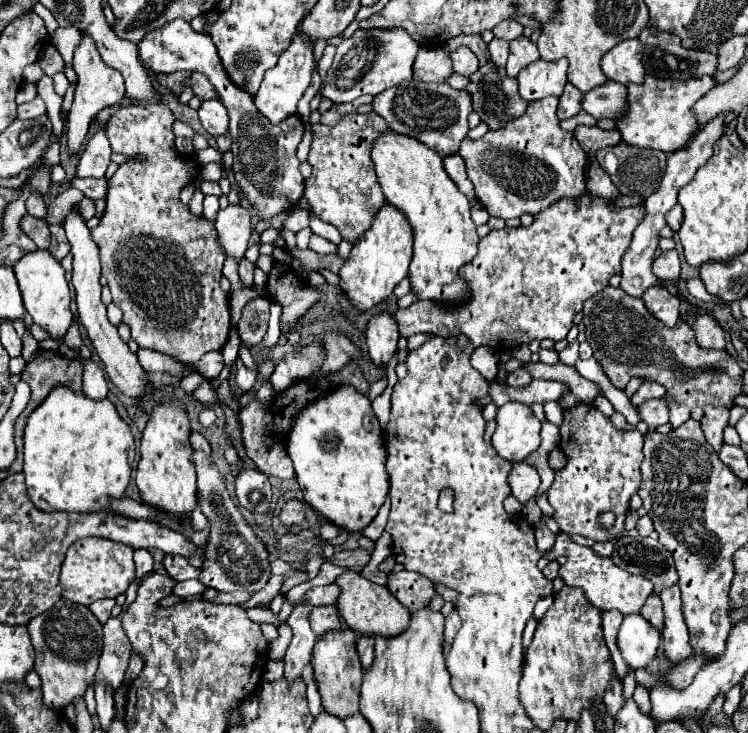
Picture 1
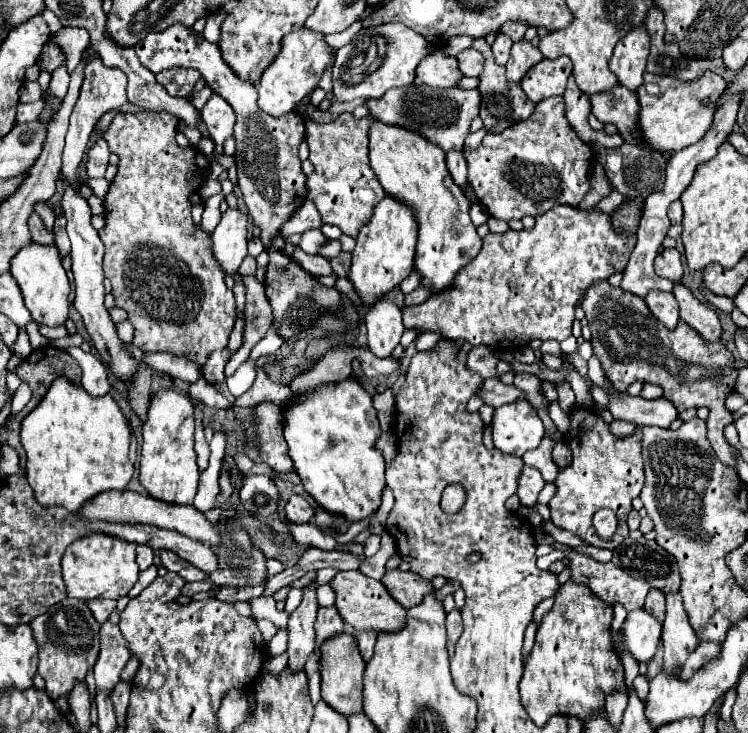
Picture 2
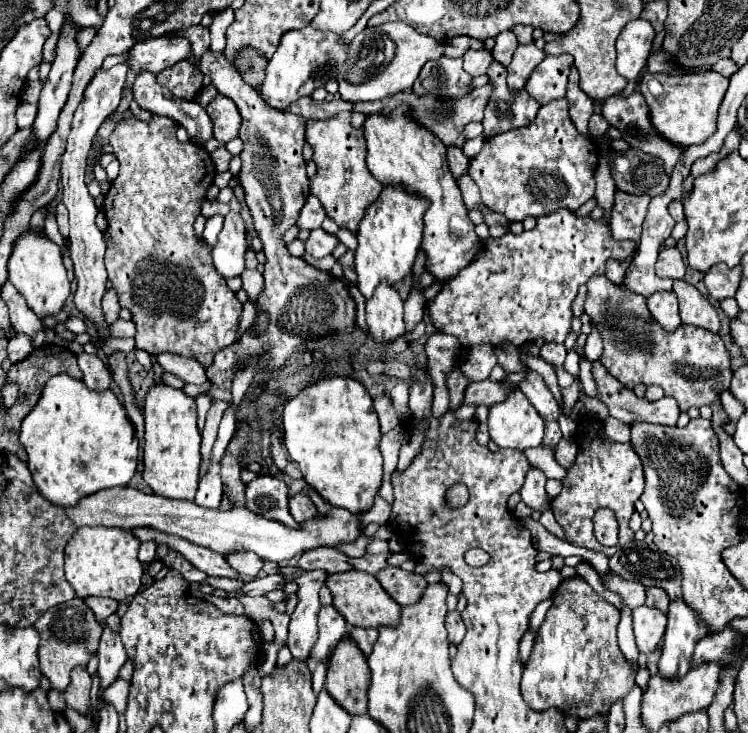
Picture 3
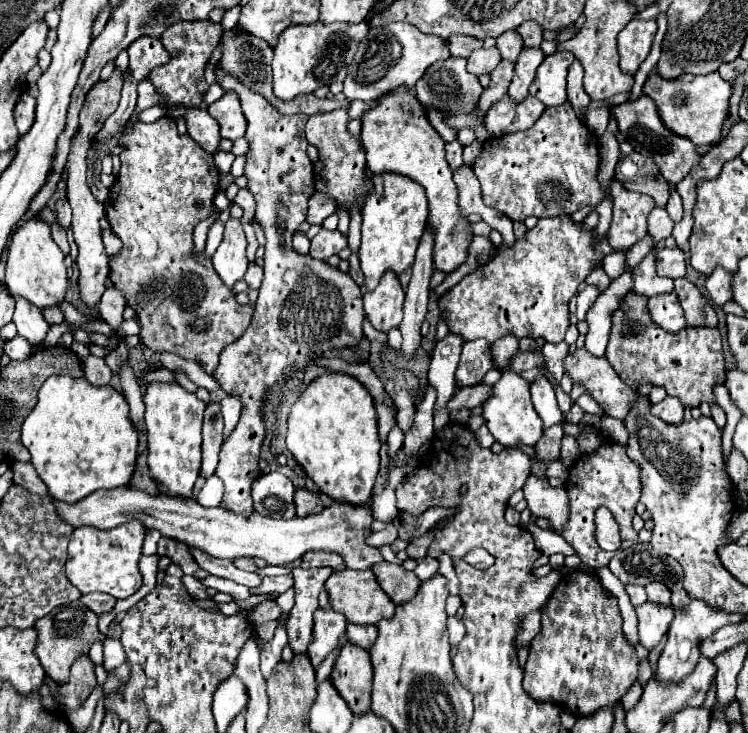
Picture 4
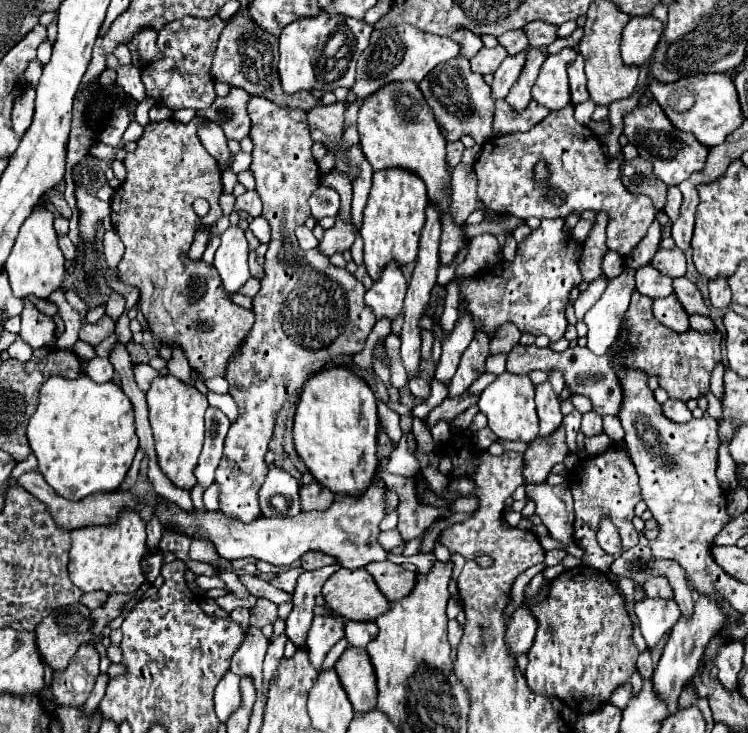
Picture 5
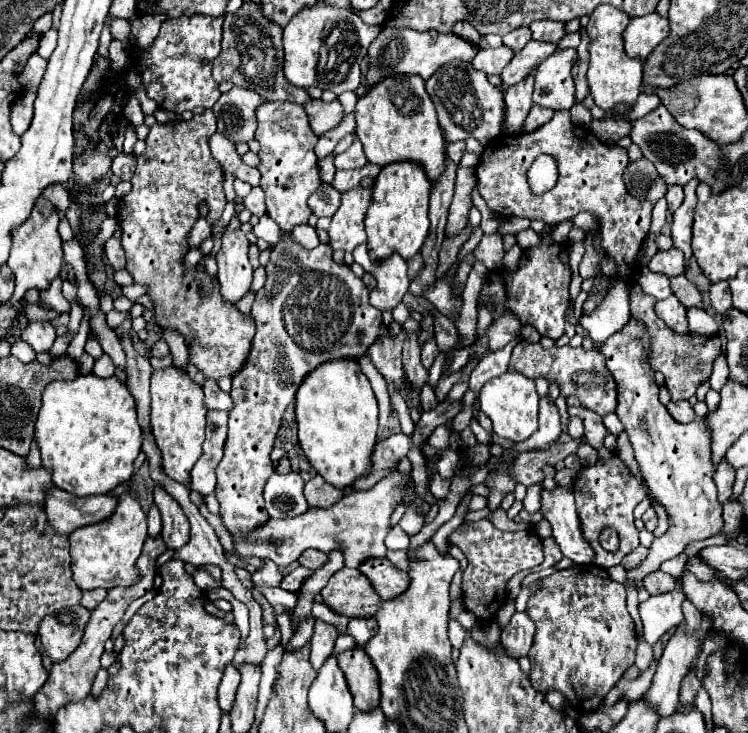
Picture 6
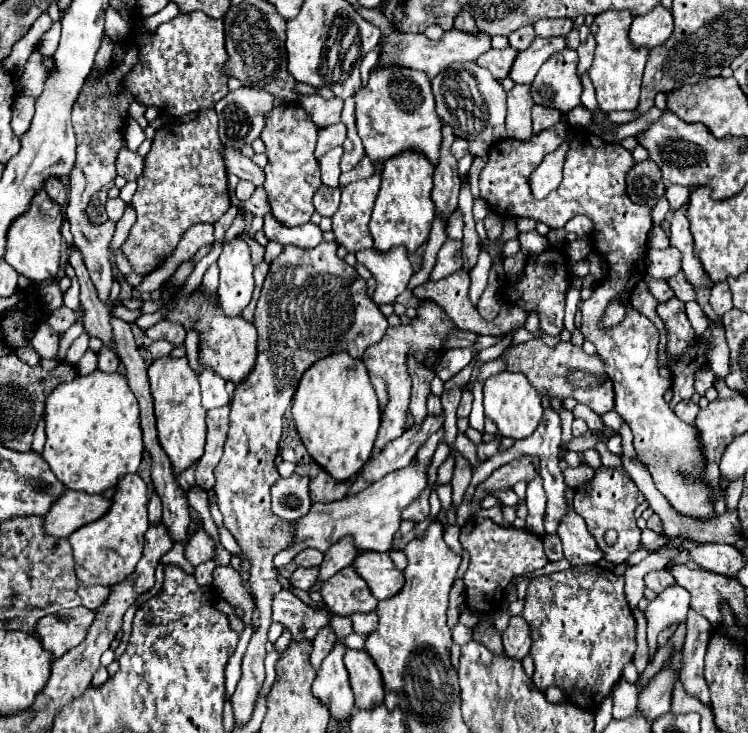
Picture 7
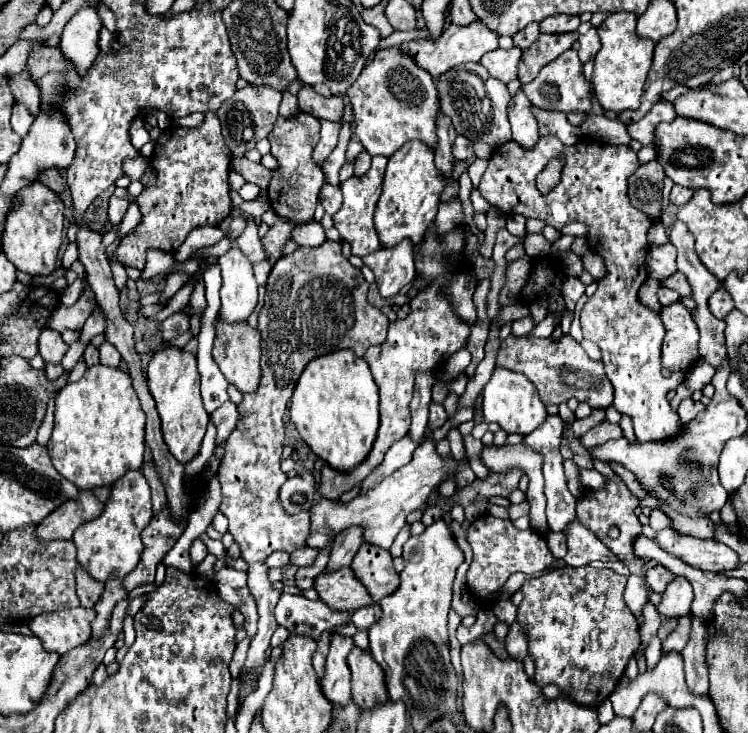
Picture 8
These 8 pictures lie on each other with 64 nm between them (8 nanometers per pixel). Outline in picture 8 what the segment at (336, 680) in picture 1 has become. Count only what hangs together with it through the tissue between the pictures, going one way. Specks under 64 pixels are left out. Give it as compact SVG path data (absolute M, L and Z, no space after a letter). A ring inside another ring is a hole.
M354 648L348 656L348 666L352 670L352 700L362 708L374 708L388 700L386 678L380 664L368 650Z

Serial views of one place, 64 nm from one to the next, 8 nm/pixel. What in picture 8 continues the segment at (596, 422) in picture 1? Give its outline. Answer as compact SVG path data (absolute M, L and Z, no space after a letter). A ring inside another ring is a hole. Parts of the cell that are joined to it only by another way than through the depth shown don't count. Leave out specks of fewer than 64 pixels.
M618 478L606 482L606 490L586 490L580 498L580 504L576 504L576 518L580 524L584 524L588 530L592 530L620 560L634 558L632 554L632 542L642 532L642 524L638 516L634 514L634 508L640 504L640 500L626 488L626 484ZM612 526L620 528L620 536L616 540L608 538L608 530Z

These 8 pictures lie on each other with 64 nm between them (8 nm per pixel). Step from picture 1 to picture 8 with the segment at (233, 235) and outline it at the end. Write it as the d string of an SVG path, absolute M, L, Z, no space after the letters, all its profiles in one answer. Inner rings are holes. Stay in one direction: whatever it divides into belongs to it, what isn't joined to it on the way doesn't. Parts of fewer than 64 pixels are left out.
M230 248L218 258L222 268L222 310L220 320L228 324L242 324L258 304L258 284L252 274L252 264L238 248Z

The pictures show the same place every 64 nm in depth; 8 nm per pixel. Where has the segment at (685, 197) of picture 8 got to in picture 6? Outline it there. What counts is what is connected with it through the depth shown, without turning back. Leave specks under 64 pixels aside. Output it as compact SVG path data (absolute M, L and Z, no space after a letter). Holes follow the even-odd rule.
M668 186L666 200L668 200L668 210L674 212L682 204L682 200L684 200L684 188L682 186Z

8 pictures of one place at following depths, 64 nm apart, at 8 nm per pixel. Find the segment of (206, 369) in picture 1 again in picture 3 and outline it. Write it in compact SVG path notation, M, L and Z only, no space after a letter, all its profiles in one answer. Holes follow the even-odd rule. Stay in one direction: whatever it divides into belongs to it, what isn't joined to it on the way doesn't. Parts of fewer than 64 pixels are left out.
M169 34L162 38L140 40L128 52L128 76L122 92L122 102L112 116L124 118L130 110L132 102L132 82L140 72L162 72L164 68L180 62L182 58L192 58L190 42L187 38L171 37ZM206 52L206 56L200 60L200 70L212 76L212 84L218 88L218 92L236 100L240 110L240 138L244 140L244 150L240 154L240 182L246 192L246 204L254 218L254 228L266 252L264 290L258 296L258 312L268 316L268 328L264 332L254 332L250 326L236 344L220 350L214 364L206 370L214 386L230 390L236 372L246 368L256 356L256 370L272 374L280 370L292 356L300 354L308 340L322 340L328 334L354 332L356 302L350 296L346 278L336 278L332 272L318 270L304 258L292 256L282 240L286 230L298 222L300 210L310 196L310 180L306 174L306 160L302 156L302 148L306 144L304 116L270 108L258 90L244 84L242 76L232 70L232 64L228 64L224 56ZM264 346L268 346L266 354L262 354Z

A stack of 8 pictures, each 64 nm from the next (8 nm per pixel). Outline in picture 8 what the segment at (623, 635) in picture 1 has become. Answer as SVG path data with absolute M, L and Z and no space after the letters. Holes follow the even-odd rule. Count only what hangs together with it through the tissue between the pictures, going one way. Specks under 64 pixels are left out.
M676 576L668 588L662 592L662 602L656 606L658 612L662 616L684 616L684 614L690 614L690 602L694 598L694 592L692 592L692 584L682 578L682 576ZM652 638L652 640L650 640L650 644L648 644L648 648L646 648L646 652L644 652L644 656L646 656L648 670L652 670L652 668L658 664L660 656L662 656L662 642Z

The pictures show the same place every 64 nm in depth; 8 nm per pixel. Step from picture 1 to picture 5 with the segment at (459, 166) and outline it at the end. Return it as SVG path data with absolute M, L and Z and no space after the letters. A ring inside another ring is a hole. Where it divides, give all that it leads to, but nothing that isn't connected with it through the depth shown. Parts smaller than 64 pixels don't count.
M458 140L458 142L448 142L448 156L446 156L446 160L448 160L448 166L450 168L454 168L454 166L458 166L460 164L460 158L462 158L462 152L464 152L464 144Z

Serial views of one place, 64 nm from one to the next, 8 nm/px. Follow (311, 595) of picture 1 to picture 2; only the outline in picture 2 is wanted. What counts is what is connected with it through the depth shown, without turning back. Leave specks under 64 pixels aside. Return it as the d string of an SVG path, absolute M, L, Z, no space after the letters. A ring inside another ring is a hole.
M328 584L318 586L318 604L320 604L320 606L330 606L330 604L334 604L334 590L332 590Z

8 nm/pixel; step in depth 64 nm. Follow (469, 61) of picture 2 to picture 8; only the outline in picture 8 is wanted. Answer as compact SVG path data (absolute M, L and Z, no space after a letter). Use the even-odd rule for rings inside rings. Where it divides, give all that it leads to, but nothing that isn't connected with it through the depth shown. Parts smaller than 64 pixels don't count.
M510 48L510 50L492 50L488 54L482 56L480 64L488 70L488 74L492 78L498 78L502 80L504 84L512 82L518 78L518 64L520 64L520 58L522 58L522 50L520 48Z

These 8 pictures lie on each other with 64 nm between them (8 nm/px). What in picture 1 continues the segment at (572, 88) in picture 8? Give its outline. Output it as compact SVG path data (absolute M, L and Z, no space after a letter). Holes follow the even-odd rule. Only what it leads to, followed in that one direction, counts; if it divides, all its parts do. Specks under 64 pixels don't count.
M560 58L554 62L538 60L520 72L518 86L520 96L528 102L542 100L546 96L560 96L568 82L568 60Z

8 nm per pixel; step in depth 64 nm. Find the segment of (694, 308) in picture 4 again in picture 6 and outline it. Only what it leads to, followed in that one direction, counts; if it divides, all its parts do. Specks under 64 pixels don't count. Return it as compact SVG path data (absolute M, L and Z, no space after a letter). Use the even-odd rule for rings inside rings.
M684 274L670 278L670 284L672 284L674 296L676 296L686 308L690 308L690 306L702 308L702 296L700 296L700 292L696 290L696 286L694 286Z

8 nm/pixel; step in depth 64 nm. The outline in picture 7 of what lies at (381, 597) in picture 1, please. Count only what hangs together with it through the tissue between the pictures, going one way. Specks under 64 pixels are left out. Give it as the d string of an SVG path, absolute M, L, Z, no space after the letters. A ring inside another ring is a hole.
M352 566L336 572L320 586L322 600L332 614L350 616L354 612L376 610L376 598L370 594L368 584L356 574Z

